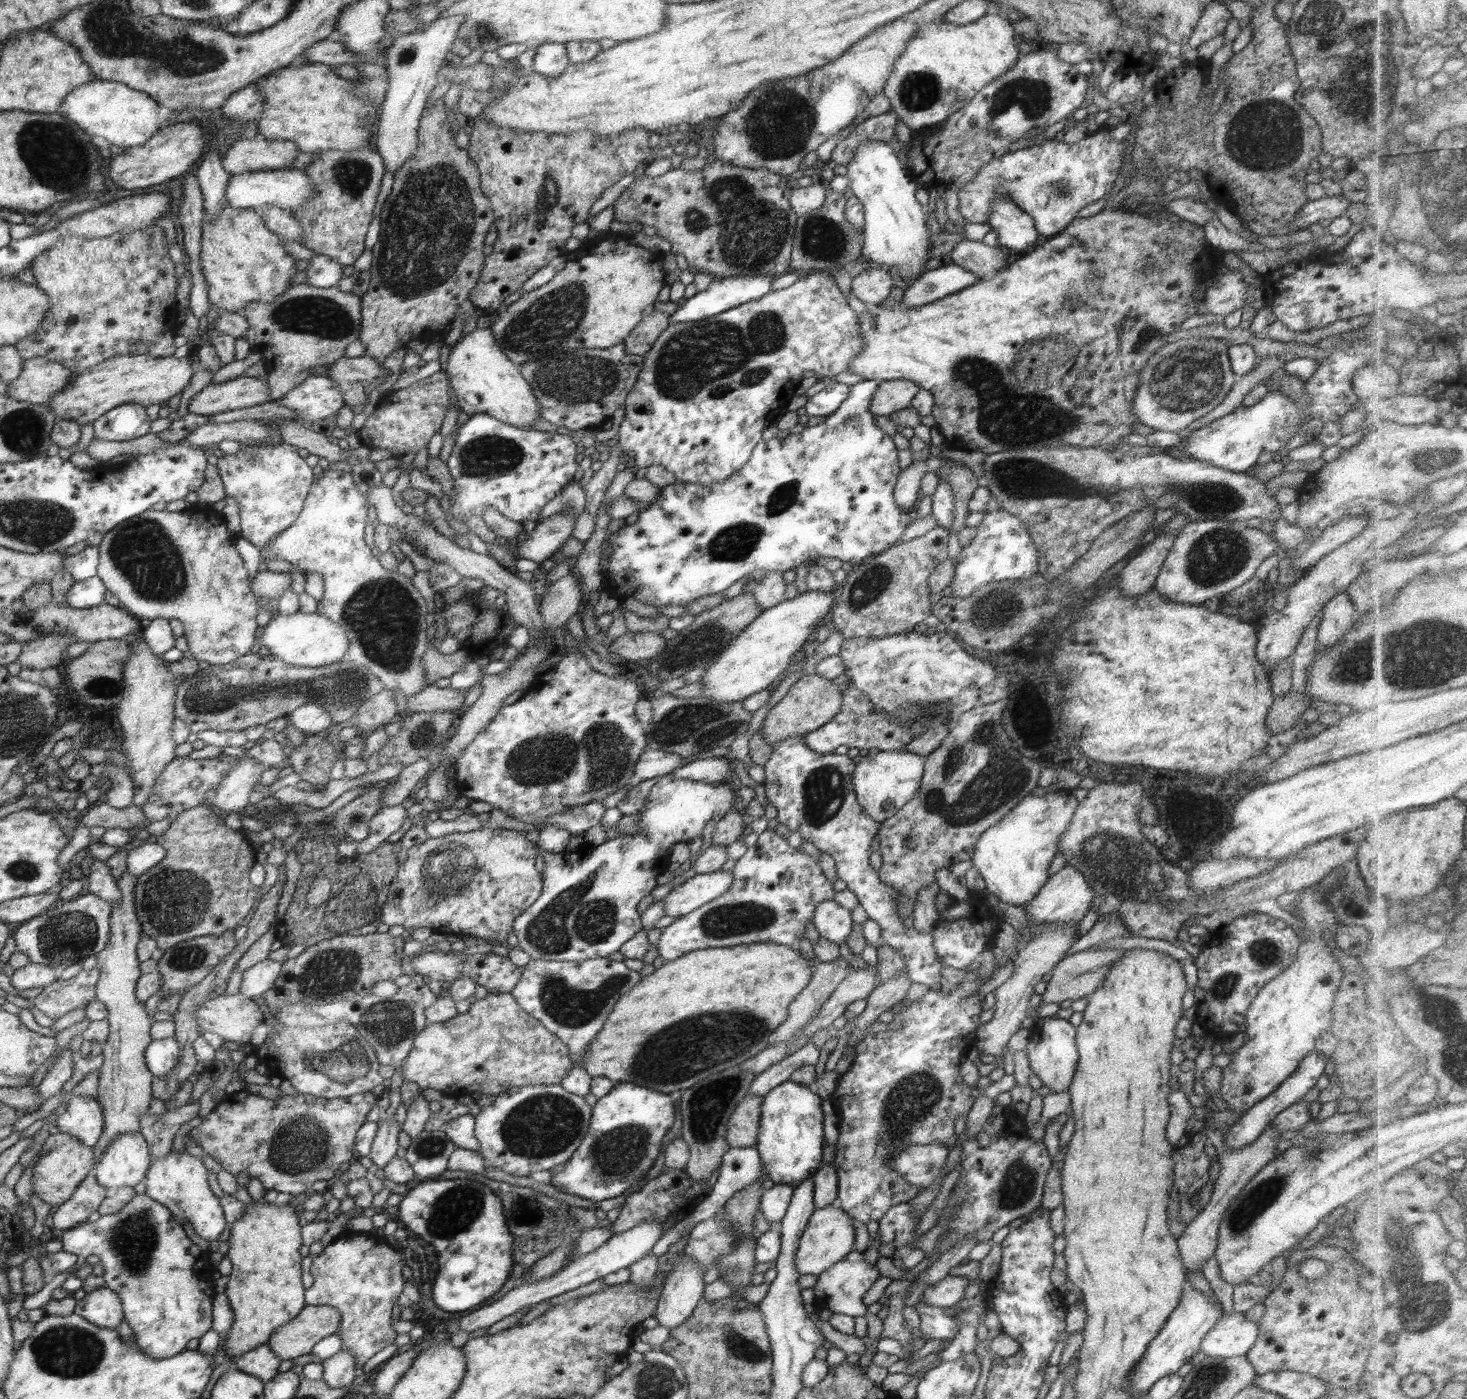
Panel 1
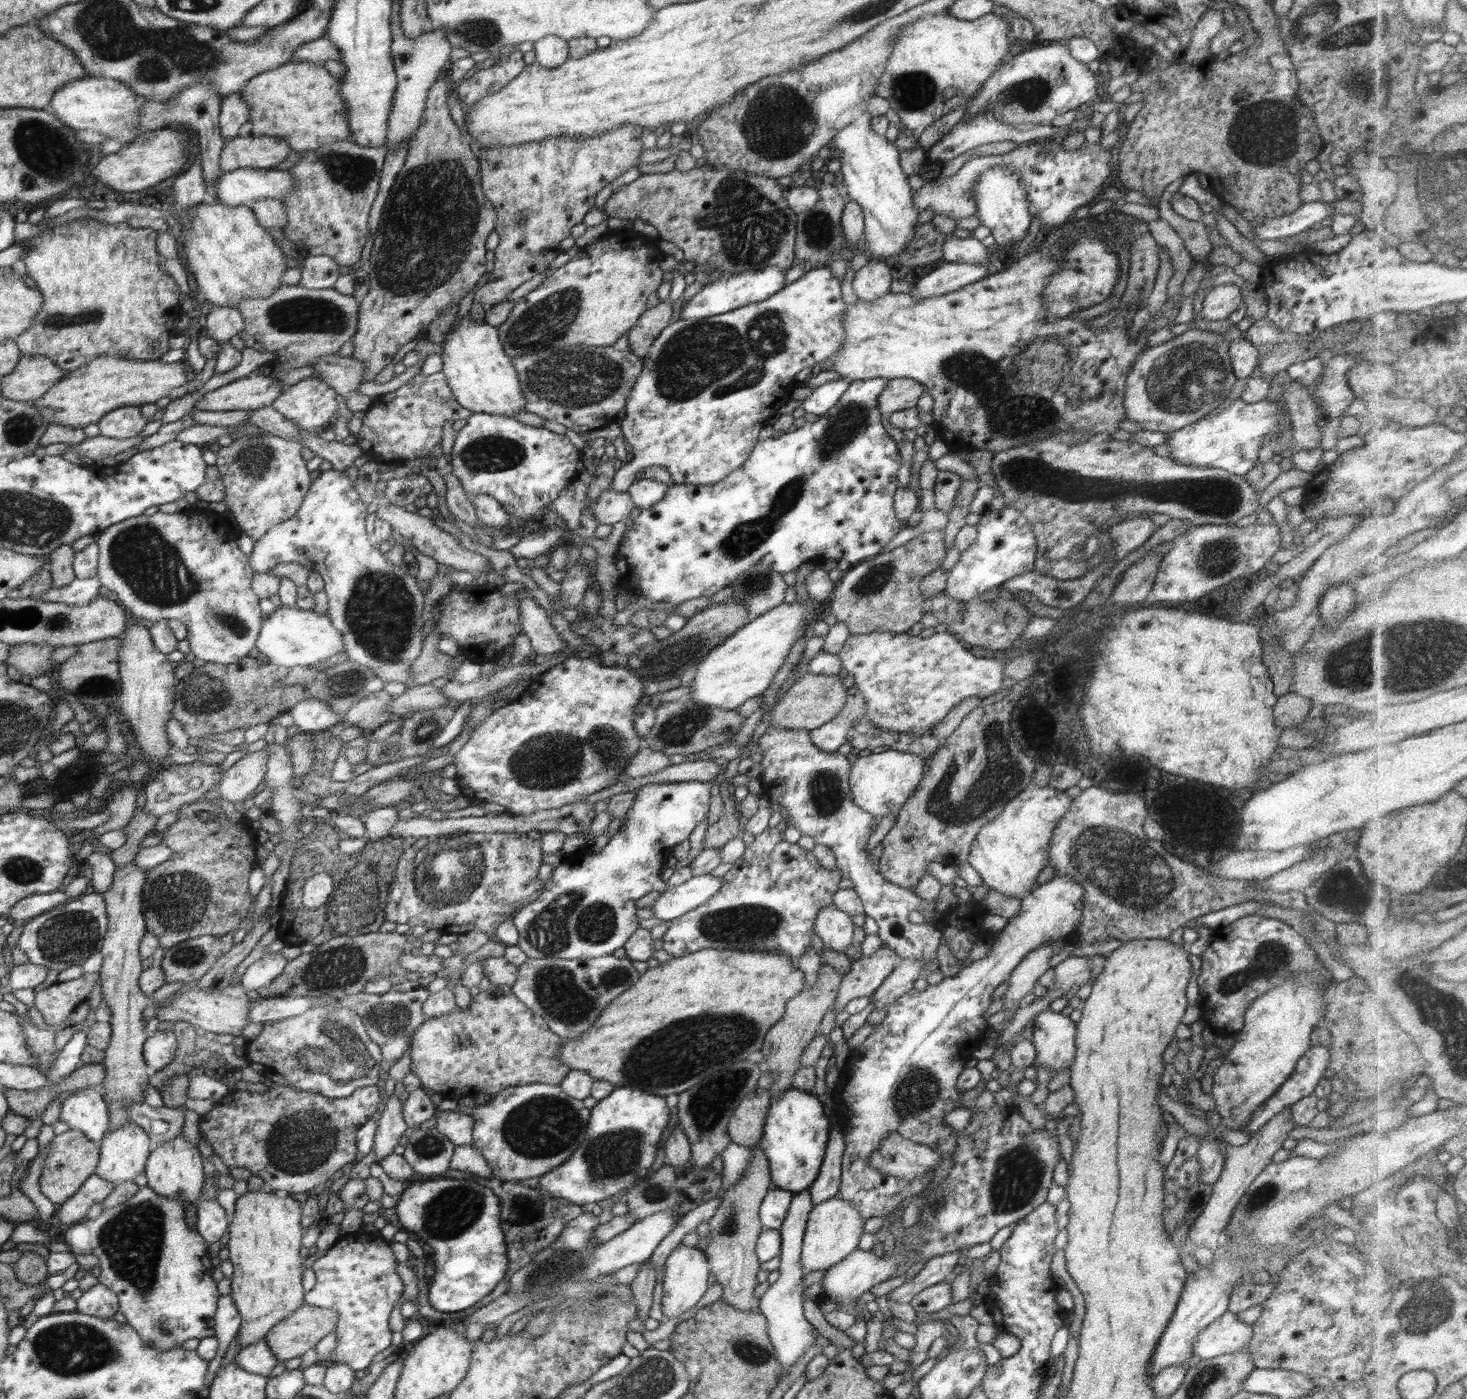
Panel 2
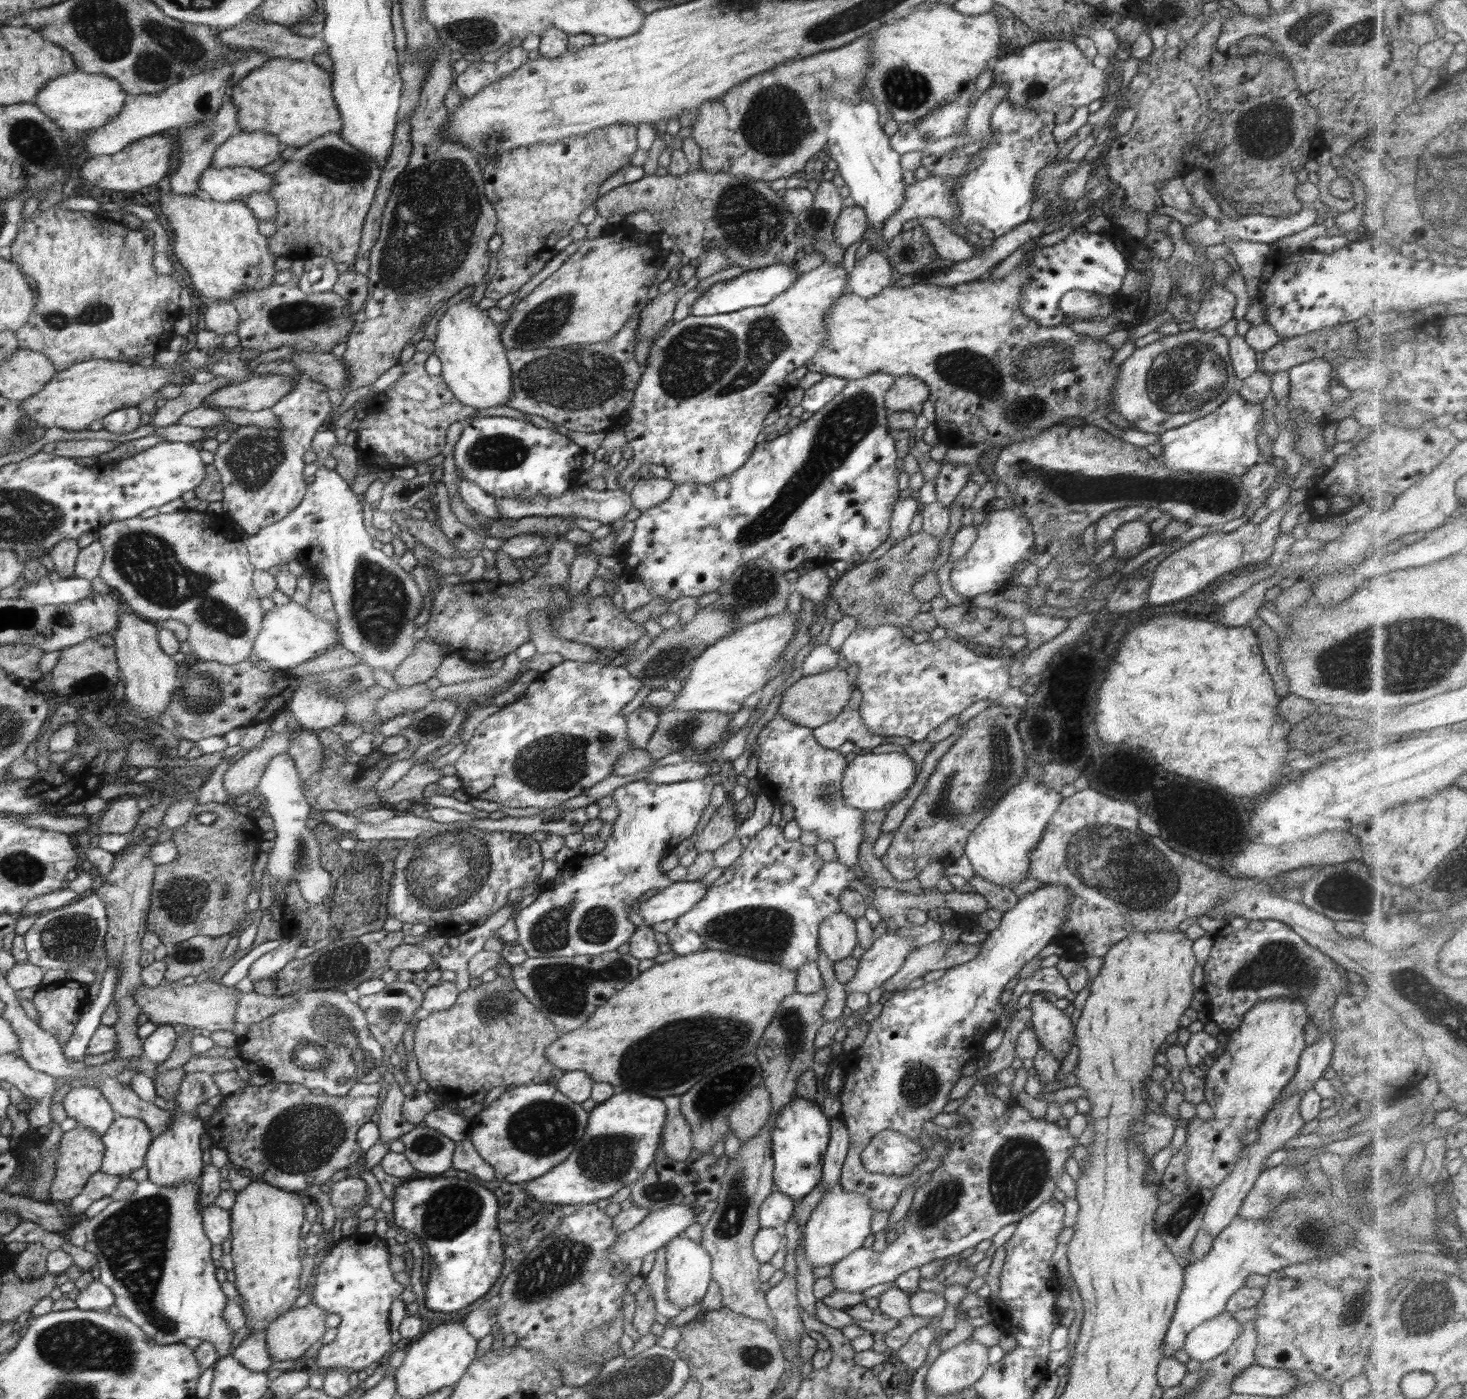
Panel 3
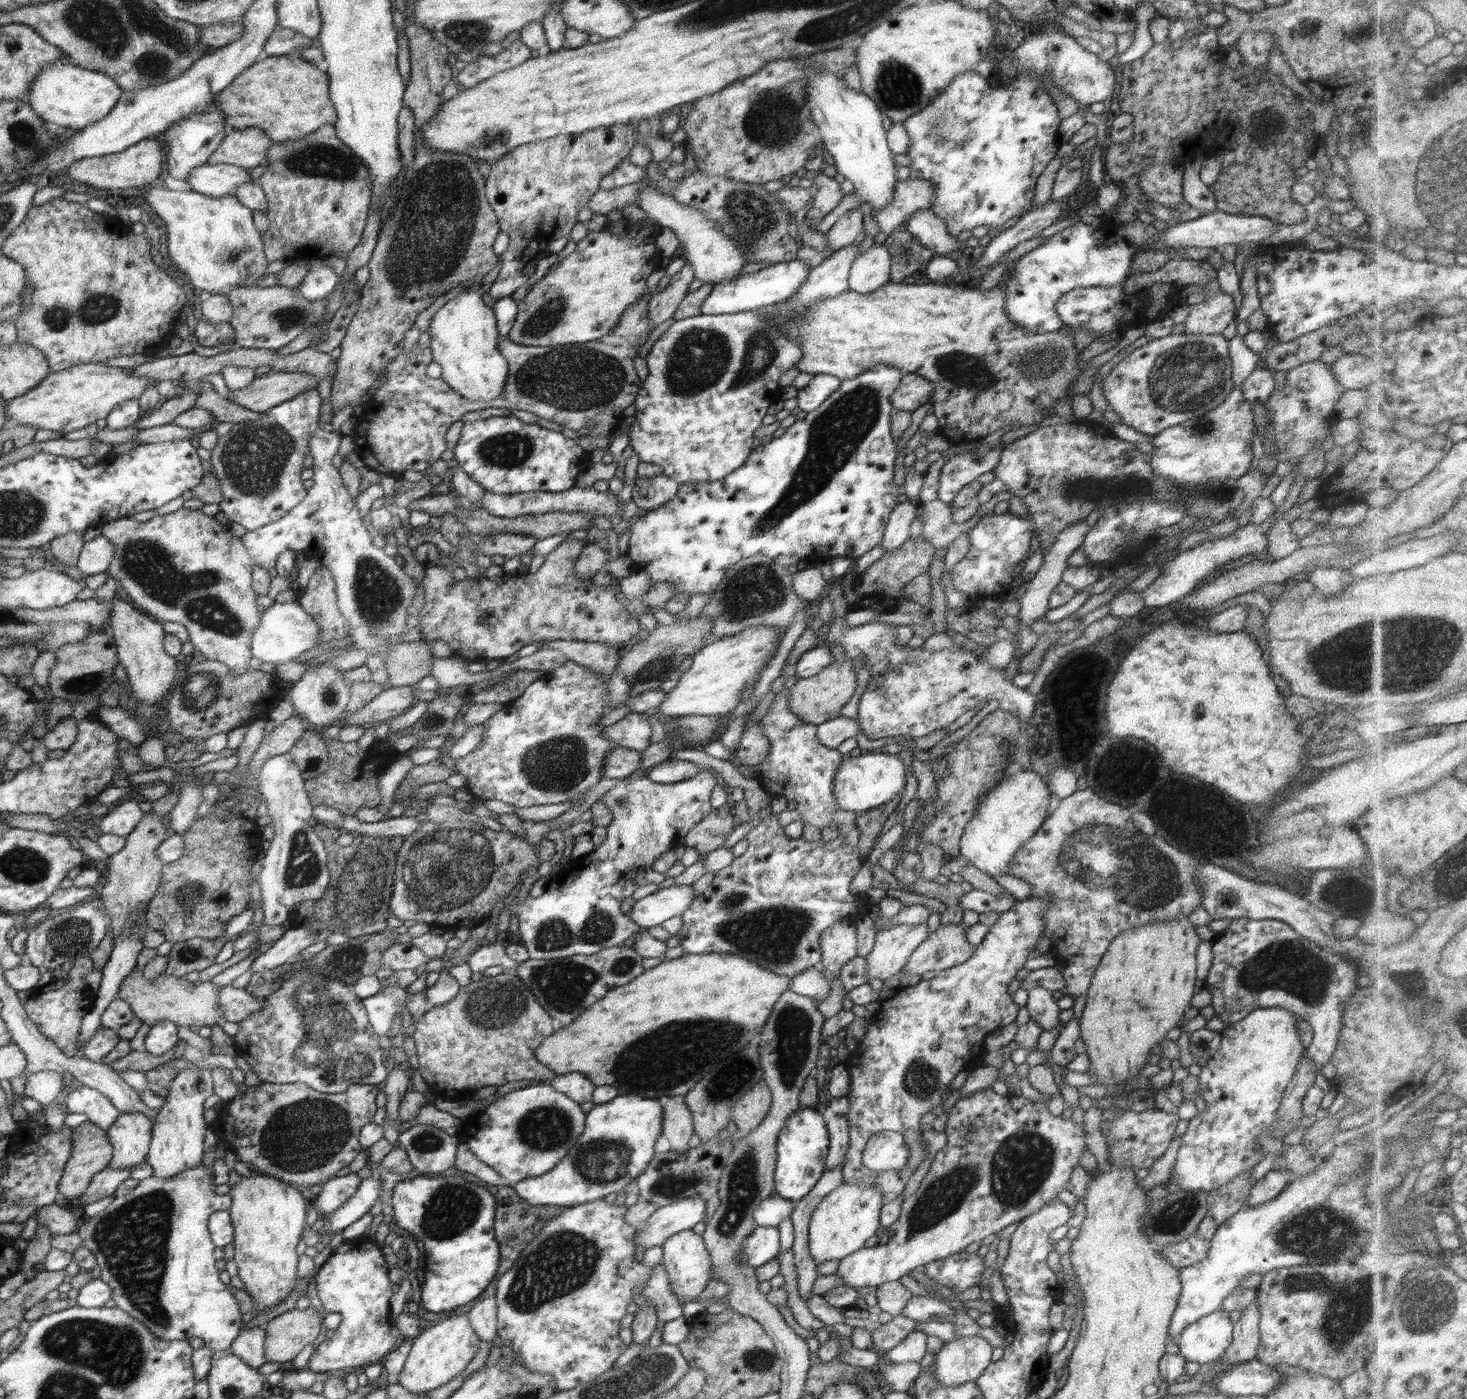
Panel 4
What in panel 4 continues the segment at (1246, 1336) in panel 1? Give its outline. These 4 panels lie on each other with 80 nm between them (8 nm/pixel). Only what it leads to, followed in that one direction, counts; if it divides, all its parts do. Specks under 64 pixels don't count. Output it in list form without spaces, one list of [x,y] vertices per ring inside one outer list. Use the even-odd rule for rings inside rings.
[[[1220,1310],[1188,1325],[1179,1336],[1179,1350],[1188,1362],[1214,1362],[1232,1344],[1233,1326],[1229,1311]]]

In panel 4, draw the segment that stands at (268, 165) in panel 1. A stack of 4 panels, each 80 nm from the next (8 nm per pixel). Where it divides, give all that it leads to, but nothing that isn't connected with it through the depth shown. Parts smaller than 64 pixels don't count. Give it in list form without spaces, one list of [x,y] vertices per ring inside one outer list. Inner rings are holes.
[[[258,128],[236,129],[222,139],[207,164],[256,168],[267,160],[267,152],[273,143],[269,135]]]

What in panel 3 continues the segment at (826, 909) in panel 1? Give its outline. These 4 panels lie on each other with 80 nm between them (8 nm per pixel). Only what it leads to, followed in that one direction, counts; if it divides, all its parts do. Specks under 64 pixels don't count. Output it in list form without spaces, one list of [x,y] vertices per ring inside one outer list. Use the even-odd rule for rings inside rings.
[[[842,911],[831,914],[818,929],[819,948],[834,964],[852,957],[858,944],[855,919]]]

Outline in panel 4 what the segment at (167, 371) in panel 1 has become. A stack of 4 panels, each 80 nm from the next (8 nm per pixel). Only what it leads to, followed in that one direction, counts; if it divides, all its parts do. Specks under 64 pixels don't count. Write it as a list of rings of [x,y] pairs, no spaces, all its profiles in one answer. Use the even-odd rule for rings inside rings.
[[[105,361],[87,362],[52,372],[31,392],[7,401],[9,424],[18,423],[56,432],[72,432],[106,418],[119,405],[140,395],[156,379],[135,375],[131,369],[107,366]]]

